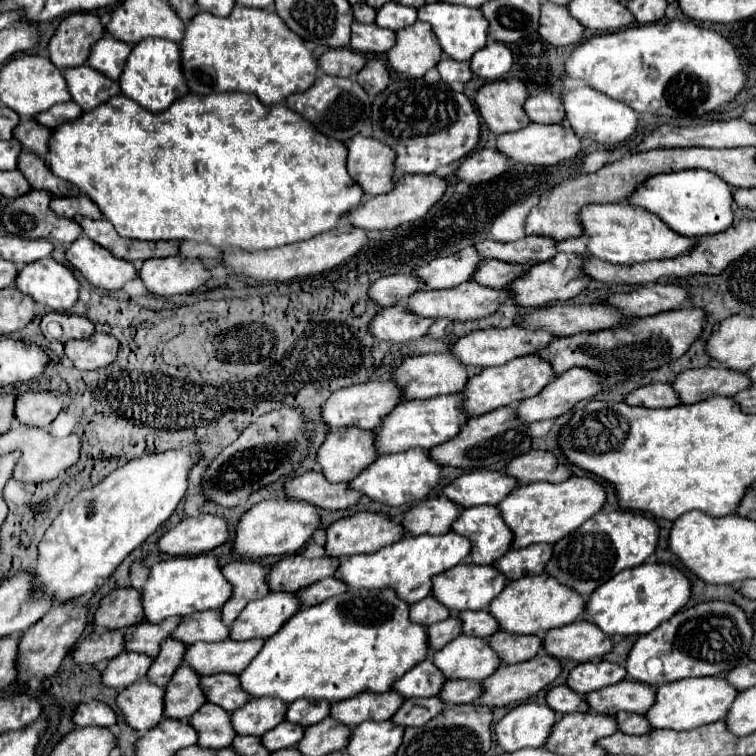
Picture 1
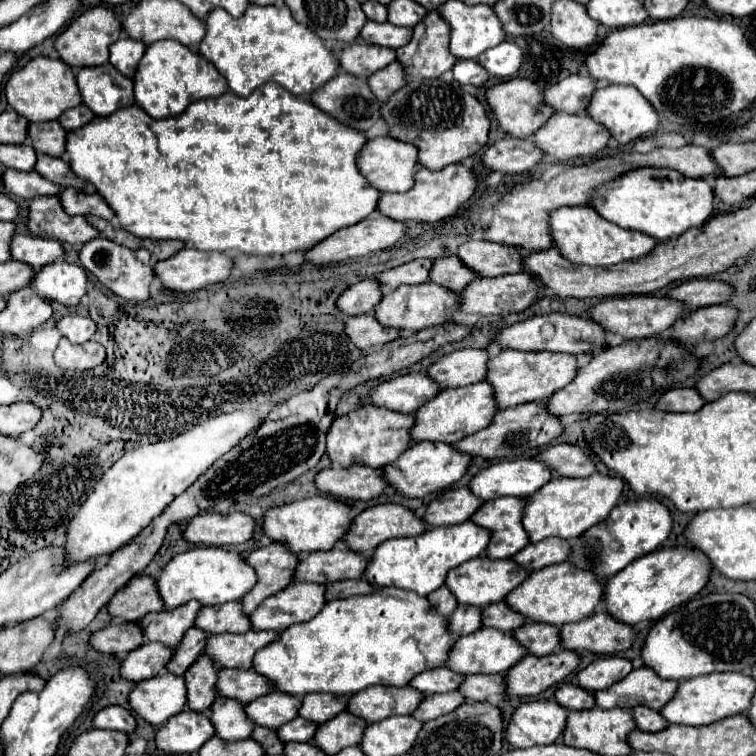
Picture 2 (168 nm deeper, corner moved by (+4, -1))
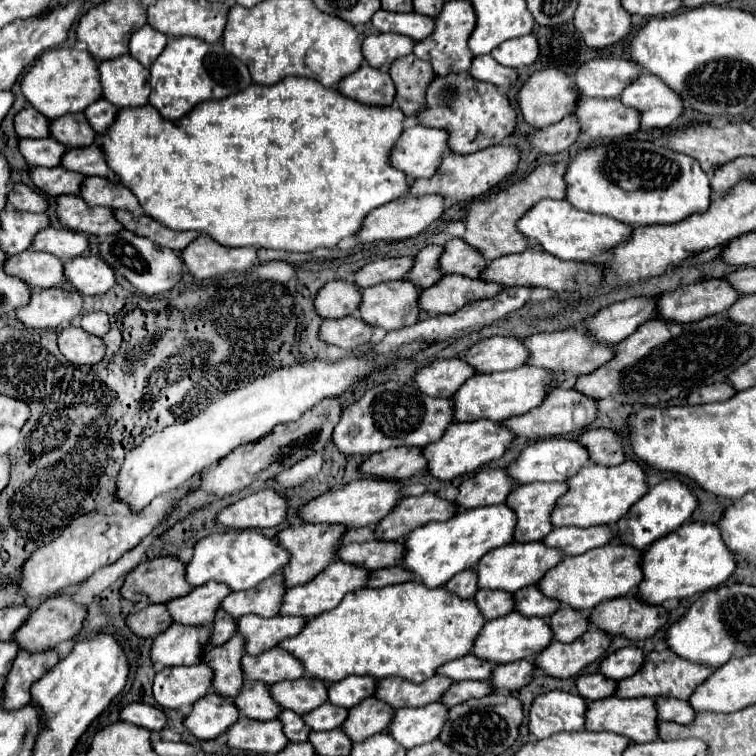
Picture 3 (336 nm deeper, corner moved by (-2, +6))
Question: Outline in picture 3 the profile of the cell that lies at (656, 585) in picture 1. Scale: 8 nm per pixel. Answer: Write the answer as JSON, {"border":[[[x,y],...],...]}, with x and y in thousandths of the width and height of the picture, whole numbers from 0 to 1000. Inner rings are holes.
{"border":[[[911,689],[893,700],[888,708],[861,718],[851,734],[848,750],[853,763],[843,787],[856,798],[874,800],[882,792],[909,792],[956,774],[970,761],[975,739],[972,731],[959,721],[946,692]]]}

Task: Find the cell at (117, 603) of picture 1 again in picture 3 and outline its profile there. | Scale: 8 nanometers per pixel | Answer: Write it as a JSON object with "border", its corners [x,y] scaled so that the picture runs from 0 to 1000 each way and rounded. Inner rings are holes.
{"border":[[[205,737],[192,742],[168,761],[160,784],[179,798],[224,798],[255,779],[245,769],[245,750],[245,742],[234,737]]]}

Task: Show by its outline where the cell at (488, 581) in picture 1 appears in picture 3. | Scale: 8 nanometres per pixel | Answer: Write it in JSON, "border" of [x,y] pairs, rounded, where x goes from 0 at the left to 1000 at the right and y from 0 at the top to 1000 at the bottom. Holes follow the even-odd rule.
{"border":[[[705,716],[705,718],[673,718],[671,724],[660,724],[655,729],[647,729],[631,750],[634,761],[634,776],[636,779],[665,779],[673,784],[681,784],[697,774],[713,771],[718,761],[731,753],[742,739],[745,729],[734,724],[724,724],[718,716]]]}

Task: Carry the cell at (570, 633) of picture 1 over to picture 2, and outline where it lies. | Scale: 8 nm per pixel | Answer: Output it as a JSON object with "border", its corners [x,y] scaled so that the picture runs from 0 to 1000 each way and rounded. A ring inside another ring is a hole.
{"border":[[[787,810],[779,817],[742,828],[742,857],[758,862],[813,865],[829,860],[837,844],[835,828],[811,823],[800,810]]]}

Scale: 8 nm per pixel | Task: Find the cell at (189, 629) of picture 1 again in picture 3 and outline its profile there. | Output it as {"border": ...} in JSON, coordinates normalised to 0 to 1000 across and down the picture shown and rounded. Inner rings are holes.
{"border":[[[366,758],[366,761],[353,763],[340,776],[300,787],[292,798],[292,806],[306,811],[311,819],[329,813],[329,811],[337,811],[345,816],[364,816],[374,798],[377,782],[380,776],[377,776],[374,758]]]}

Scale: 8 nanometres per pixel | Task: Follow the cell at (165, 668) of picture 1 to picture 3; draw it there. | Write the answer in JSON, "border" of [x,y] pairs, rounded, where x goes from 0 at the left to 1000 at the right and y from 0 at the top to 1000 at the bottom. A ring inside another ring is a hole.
{"border":[[[295,806],[287,808],[284,813],[284,824],[282,824],[282,843],[279,843],[279,851],[282,853],[295,853],[300,851],[308,840],[311,840],[311,832],[313,832],[313,821]]]}

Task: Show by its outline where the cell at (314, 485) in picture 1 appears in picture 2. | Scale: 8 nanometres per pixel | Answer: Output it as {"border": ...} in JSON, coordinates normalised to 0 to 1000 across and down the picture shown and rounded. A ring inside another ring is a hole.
{"border":[[[485,616],[464,619],[430,619],[419,624],[417,643],[422,651],[430,651],[446,661],[491,661],[512,646],[504,632],[504,622]]]}

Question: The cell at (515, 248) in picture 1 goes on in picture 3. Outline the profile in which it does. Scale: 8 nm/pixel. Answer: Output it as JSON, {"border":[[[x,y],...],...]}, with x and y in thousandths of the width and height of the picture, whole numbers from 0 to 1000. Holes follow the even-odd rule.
{"border":[[[597,316],[586,327],[578,356],[583,364],[604,361],[604,364],[612,364],[620,369],[631,369],[642,351],[644,351],[644,345],[634,337],[634,332],[628,332],[626,327],[618,327],[618,321],[612,321],[610,316]]]}

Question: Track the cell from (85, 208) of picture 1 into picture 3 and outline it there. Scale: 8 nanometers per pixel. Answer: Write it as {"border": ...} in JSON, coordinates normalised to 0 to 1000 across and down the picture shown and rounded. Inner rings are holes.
{"border":[[[115,234],[107,247],[107,261],[115,271],[136,271],[144,276],[165,276],[179,284],[187,282],[181,261],[160,242],[147,242],[136,234]]]}

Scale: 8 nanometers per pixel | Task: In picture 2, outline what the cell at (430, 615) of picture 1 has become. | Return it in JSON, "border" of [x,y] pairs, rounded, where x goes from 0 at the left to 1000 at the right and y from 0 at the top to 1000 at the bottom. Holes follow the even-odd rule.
{"border":[[[583,775],[581,780],[573,780],[573,786],[567,786],[565,794],[570,796],[573,810],[583,815],[594,815],[604,804],[604,794],[599,794],[599,786],[589,775]]]}

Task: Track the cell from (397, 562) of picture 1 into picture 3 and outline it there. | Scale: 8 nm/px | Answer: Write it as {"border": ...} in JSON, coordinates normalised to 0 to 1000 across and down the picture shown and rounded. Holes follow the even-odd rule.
{"border":[[[644,668],[634,673],[612,673],[602,684],[586,692],[565,692],[544,702],[536,713],[533,747],[552,761],[565,776],[589,774],[602,758],[623,753],[631,742],[655,724],[673,721],[679,716],[684,681],[673,668]]]}

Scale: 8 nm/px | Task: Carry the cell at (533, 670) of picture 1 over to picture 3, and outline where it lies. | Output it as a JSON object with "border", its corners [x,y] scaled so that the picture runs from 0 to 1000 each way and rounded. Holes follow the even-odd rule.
{"border":[[[782,829],[771,843],[758,851],[731,848],[716,866],[708,872],[708,880],[729,896],[761,896],[779,877],[798,869],[808,853],[808,840]]]}

